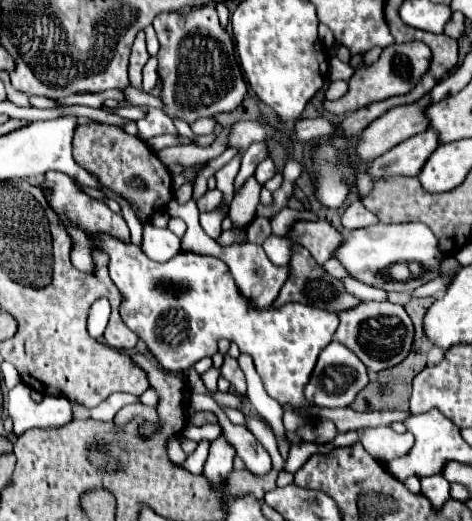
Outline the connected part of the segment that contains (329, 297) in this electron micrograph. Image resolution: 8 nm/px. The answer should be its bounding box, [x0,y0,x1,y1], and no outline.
[271,245,359,311]

